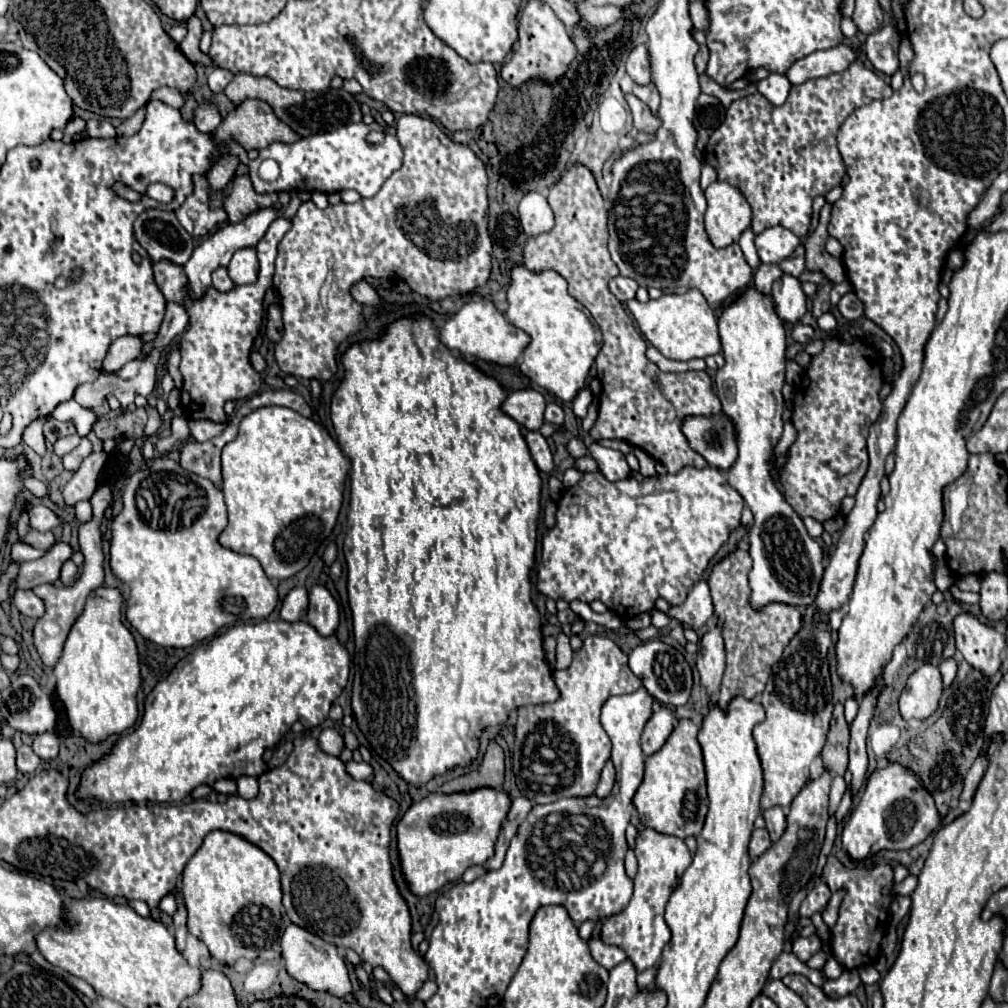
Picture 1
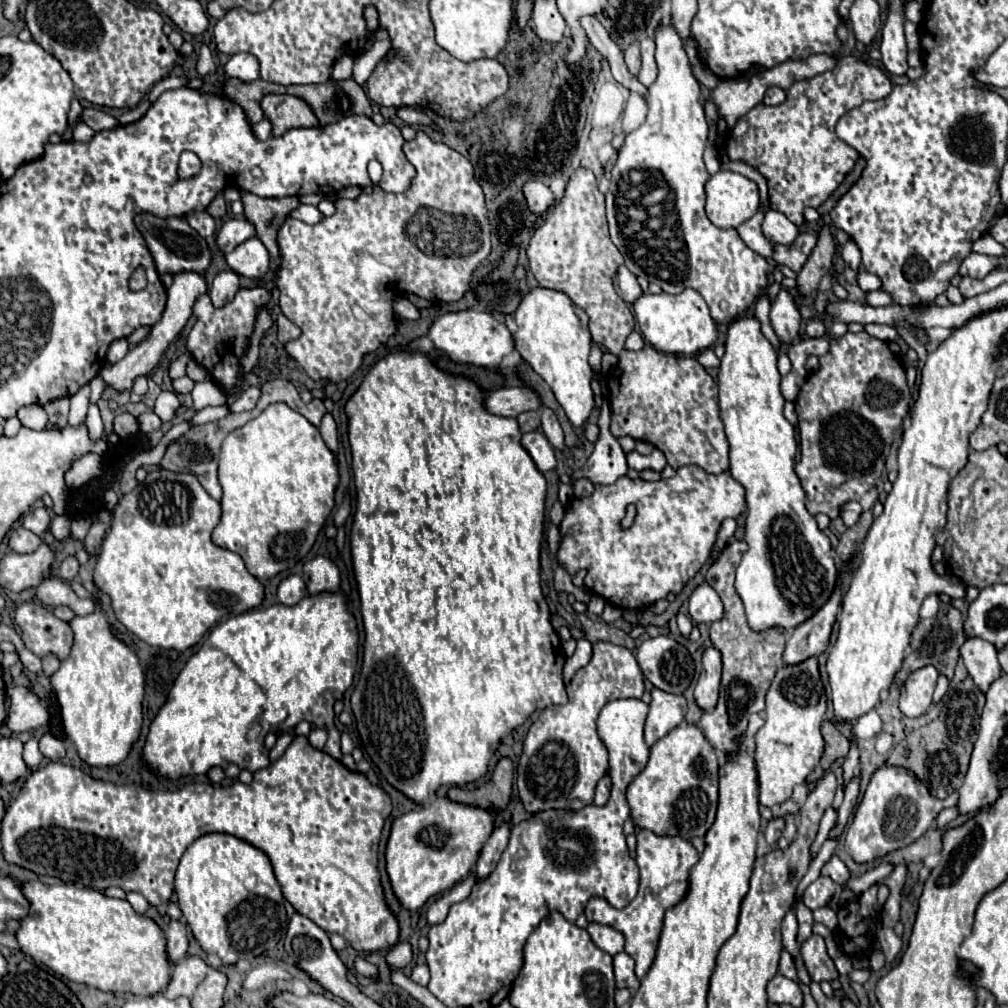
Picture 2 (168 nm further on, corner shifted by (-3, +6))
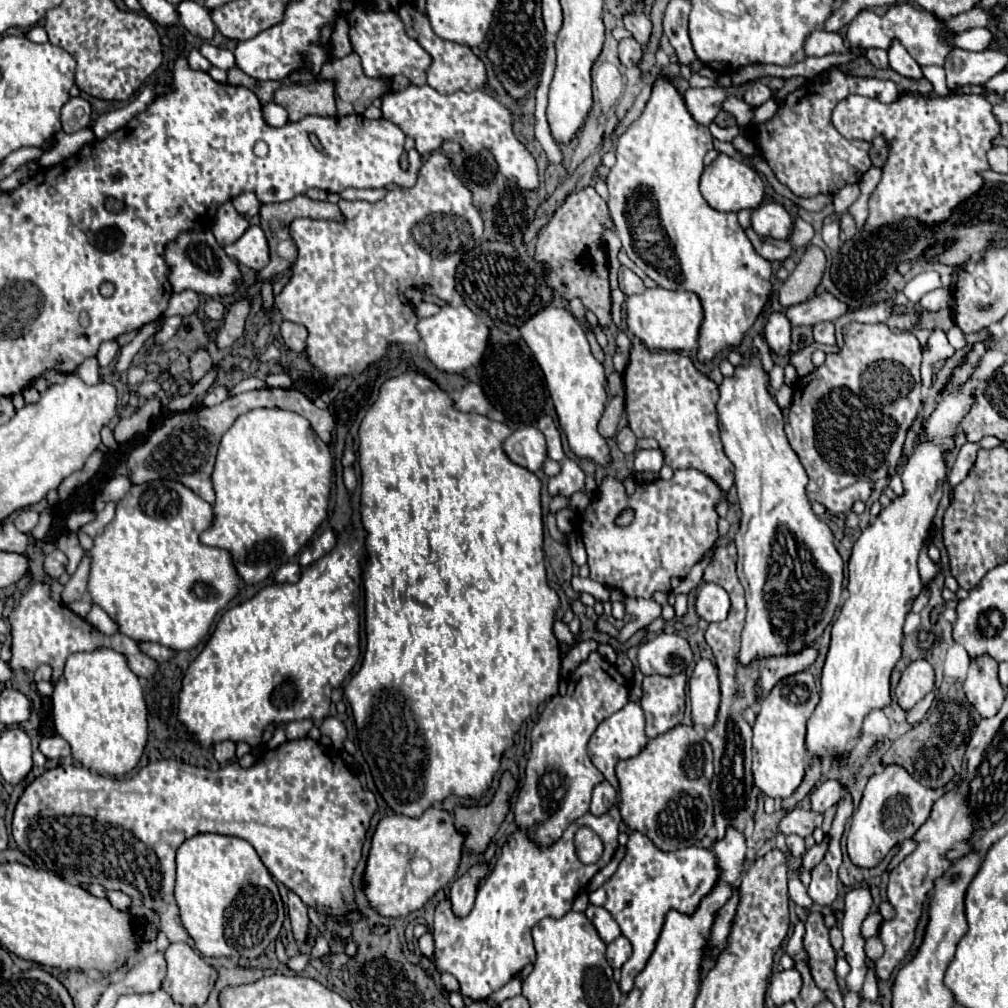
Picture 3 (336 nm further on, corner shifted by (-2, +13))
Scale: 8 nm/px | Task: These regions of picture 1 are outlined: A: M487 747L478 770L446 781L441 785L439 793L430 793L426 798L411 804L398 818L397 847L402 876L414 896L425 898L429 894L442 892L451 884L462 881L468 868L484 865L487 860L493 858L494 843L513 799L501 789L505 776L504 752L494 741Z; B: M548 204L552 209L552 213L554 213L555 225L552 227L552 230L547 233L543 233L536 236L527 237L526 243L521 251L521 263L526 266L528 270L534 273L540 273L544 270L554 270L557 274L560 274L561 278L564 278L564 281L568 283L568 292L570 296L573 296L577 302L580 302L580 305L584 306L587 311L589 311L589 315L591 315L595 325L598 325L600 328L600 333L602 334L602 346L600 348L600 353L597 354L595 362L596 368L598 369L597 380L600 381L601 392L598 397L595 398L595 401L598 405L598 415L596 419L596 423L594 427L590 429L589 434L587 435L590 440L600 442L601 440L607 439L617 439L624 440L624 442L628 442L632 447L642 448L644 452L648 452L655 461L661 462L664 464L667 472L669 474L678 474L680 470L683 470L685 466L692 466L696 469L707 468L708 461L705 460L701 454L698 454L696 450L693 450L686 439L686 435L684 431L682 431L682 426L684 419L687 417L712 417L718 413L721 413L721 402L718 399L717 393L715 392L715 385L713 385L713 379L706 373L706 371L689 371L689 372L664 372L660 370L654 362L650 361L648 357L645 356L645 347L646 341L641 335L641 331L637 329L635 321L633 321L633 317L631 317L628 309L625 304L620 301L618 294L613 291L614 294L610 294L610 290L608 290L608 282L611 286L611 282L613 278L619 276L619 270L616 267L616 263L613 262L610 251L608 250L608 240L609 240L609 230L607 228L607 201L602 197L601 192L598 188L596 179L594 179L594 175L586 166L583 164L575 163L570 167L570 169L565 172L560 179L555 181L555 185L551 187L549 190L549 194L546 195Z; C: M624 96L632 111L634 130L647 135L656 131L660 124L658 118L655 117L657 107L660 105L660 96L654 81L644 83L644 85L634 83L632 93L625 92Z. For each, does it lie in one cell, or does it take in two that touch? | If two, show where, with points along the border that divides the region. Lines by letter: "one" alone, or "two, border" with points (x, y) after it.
A: two, border (500, 789), (484, 787), (466, 792), (440, 792)
B: one
C: two, border (630, 93), (635, 94), (641, 99), (654, 114)

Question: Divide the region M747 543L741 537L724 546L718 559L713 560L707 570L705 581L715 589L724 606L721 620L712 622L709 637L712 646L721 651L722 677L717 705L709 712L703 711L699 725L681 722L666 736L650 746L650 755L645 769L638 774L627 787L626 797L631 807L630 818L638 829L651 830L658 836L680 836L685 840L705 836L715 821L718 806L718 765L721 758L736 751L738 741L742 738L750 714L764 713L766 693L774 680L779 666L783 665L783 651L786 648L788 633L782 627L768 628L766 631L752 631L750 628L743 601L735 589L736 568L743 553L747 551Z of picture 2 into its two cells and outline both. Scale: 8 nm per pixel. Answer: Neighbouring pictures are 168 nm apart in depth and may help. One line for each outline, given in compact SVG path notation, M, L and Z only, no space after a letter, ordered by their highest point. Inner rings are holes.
M741 537L729 542L718 555L718 559L713 560L705 576L705 581L715 589L724 606L721 620L712 622L708 631L712 646L721 651L722 677L717 705L709 712L703 711L699 727L720 759L731 751L736 751L750 714L764 713L766 693L777 669L783 665L783 651L788 640L788 633L782 627L752 631L749 626L743 601L735 589L736 568L747 547L747 543L744 543Z
M685 721L678 724L650 746L645 769L627 787L634 825L658 836L680 836L690 841L705 836L716 817L719 762L718 753L699 725Z

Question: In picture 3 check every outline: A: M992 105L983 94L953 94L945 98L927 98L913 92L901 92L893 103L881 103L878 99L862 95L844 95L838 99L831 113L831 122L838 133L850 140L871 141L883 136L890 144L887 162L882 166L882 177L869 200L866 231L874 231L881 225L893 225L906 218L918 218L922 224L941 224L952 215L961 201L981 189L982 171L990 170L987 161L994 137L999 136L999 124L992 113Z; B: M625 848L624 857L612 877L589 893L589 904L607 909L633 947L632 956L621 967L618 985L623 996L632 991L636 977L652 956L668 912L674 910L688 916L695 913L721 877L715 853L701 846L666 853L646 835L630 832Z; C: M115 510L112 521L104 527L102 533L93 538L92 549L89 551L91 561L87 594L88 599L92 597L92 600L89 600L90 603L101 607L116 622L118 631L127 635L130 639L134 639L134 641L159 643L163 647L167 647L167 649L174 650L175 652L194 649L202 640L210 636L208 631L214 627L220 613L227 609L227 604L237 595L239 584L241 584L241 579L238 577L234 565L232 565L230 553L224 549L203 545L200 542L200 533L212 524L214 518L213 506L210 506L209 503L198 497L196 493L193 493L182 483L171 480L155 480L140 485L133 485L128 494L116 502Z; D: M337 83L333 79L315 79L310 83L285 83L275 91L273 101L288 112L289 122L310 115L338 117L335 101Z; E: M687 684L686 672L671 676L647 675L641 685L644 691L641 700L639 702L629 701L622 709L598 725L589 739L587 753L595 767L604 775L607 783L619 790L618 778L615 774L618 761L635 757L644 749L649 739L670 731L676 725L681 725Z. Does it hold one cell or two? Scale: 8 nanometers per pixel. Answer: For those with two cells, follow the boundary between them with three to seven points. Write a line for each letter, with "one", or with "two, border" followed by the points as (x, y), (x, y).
A: one
B: one
C: one
D: one
E: two, border (639, 702), (644, 716), (644, 731), (649, 738)

